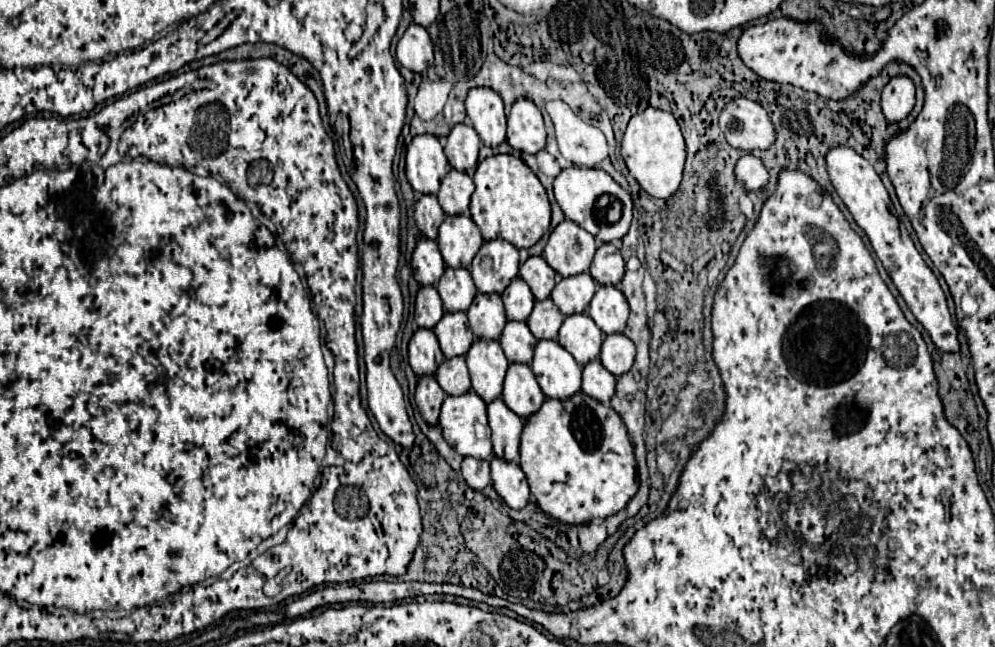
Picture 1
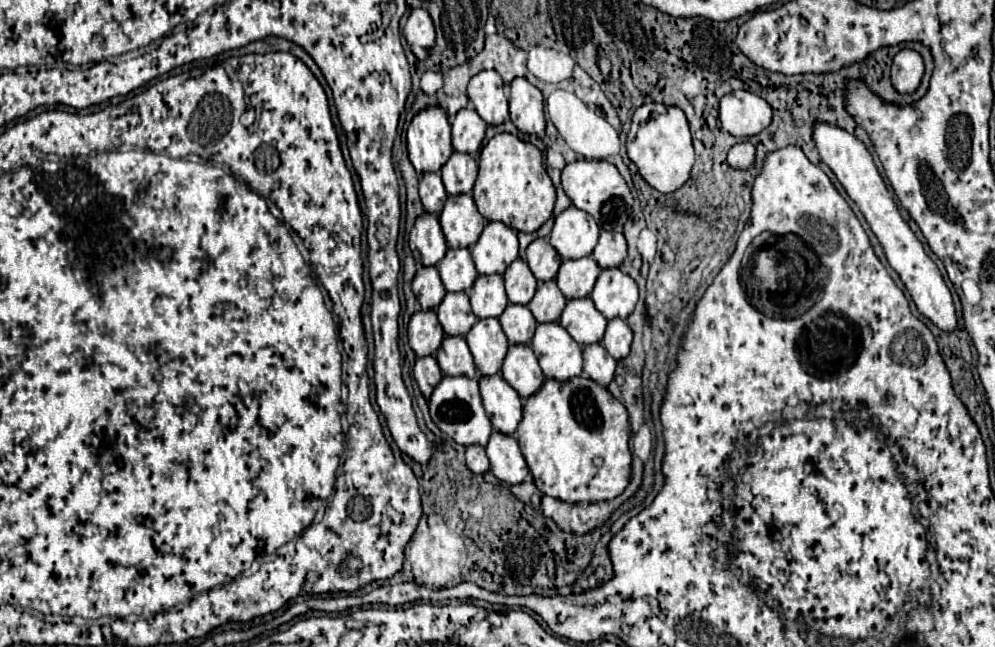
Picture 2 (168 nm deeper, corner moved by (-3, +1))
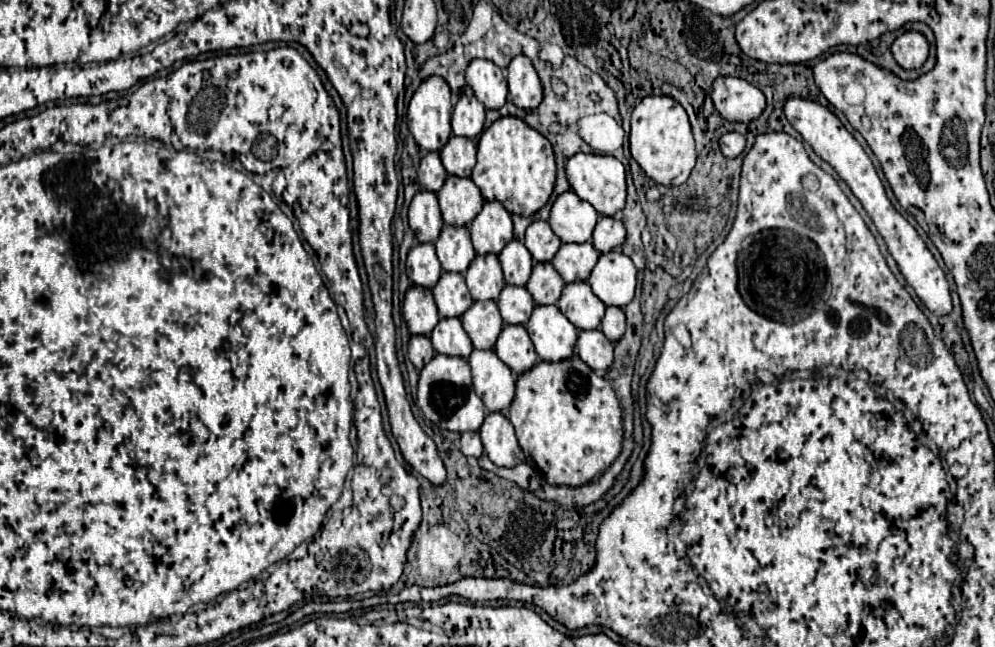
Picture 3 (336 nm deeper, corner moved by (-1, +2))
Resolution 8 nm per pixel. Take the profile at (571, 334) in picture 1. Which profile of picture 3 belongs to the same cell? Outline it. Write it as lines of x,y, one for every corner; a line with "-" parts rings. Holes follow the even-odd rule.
587,281
567,283
557,301
557,307
581,331
597,329
601,325
601,317
605,315
603,301
591,291

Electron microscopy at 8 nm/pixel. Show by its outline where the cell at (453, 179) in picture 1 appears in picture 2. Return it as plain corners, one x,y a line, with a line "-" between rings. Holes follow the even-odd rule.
453,152
453,156
443,166
441,176
449,196
471,194
475,178
477,178
477,162
469,154

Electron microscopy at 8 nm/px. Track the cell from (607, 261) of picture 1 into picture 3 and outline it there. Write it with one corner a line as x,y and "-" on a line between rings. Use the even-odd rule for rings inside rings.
601,215
593,231
593,247
601,253
609,253
609,249
617,249
623,241
625,241
623,223
615,217

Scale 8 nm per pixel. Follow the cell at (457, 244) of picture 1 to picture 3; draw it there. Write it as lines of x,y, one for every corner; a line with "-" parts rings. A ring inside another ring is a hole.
449,175
437,191
437,197
447,225
469,225
483,207
481,191
469,177

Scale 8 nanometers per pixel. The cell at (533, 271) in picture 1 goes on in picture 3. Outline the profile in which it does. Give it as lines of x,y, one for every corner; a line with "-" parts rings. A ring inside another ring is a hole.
533,221
525,233
525,247
533,255
535,261
551,261
561,247
559,237
553,233
547,221

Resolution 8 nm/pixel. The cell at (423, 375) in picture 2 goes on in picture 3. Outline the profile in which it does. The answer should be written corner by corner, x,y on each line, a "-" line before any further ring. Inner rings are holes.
411,335
409,339
409,359
415,365
415,369
419,371
421,365
425,365
425,361
431,361
435,355
435,349
431,345
431,339
427,335

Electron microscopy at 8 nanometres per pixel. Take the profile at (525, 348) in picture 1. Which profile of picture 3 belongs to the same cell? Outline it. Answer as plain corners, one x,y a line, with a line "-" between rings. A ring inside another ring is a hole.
505,285
497,299
497,305
503,321
509,325
525,323
529,319
529,313
533,313
535,309
535,301
529,295
527,287
519,285

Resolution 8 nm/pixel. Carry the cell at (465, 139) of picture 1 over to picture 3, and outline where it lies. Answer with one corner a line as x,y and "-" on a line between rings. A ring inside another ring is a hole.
471,91
461,93
461,97
453,109
453,115
451,115
453,135
475,139
483,131
483,123
485,123
483,103

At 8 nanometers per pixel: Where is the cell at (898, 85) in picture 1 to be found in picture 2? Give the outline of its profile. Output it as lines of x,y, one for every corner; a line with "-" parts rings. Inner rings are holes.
901,50
893,58
891,82
899,94
913,94
923,76
923,60
913,50

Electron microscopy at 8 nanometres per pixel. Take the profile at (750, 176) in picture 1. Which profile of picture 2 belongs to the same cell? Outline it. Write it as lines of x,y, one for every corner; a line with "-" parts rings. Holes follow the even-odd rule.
751,142
735,144
735,146
729,150
727,162
729,162
729,166
735,168
735,170
749,170
749,168
755,164
755,146
753,146

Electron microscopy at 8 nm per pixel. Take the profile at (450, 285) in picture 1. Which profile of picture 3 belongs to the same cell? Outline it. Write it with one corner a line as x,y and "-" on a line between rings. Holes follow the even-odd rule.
443,225
441,235
435,241
435,247
437,247
437,257
445,271
463,273
475,257
475,249
467,227

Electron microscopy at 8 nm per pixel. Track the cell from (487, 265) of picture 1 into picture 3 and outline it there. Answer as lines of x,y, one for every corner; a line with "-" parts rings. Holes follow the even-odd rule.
485,201
481,213
471,221
469,231
479,255
497,255
513,239
511,215
499,201

